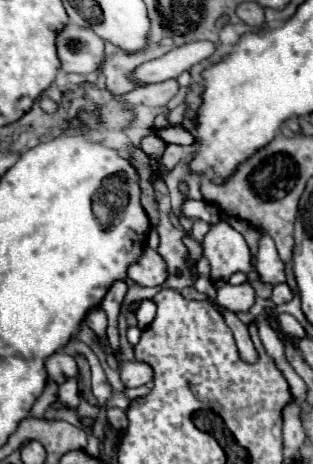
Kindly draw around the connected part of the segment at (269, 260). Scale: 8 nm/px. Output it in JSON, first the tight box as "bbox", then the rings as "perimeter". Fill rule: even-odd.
{"bbox":[256,234,286,284],"perimeter":[[[262,234],[262,238],[260,238],[256,272],[260,274],[262,282],[268,282],[268,284],[280,284],[286,280],[284,262],[280,260],[278,250],[274,246],[274,240],[268,234]]]}

